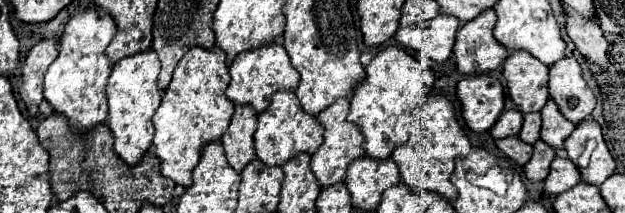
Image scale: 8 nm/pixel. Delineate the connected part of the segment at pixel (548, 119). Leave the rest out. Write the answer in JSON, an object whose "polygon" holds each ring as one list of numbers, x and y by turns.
{"polygon":[[548,100,546,106,542,108,542,132,540,132,540,138,552,146,556,152,564,148,564,140,572,134,572,130,576,126,572,126,560,112,558,112,558,106]]}

